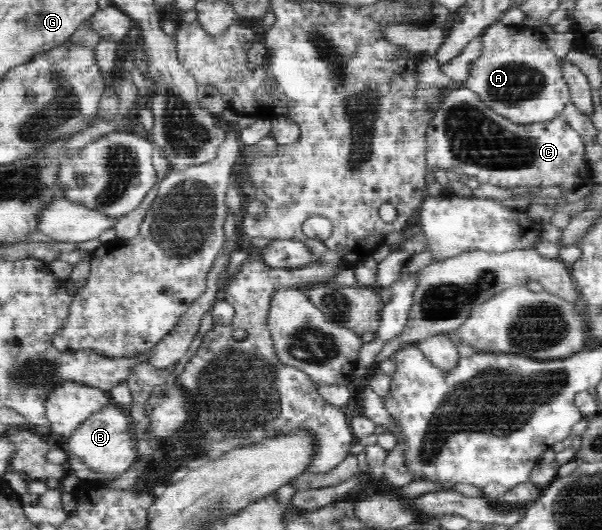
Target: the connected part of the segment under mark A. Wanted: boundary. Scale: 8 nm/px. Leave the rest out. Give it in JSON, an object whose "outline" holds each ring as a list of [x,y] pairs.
{"outline":[[[497,21],[481,35],[481,45],[485,46],[485,52],[472,62],[469,76],[462,85],[478,94],[485,106],[515,124],[541,123],[562,115],[569,101],[569,86],[559,70],[557,56],[538,30],[523,24],[510,26]]]}

